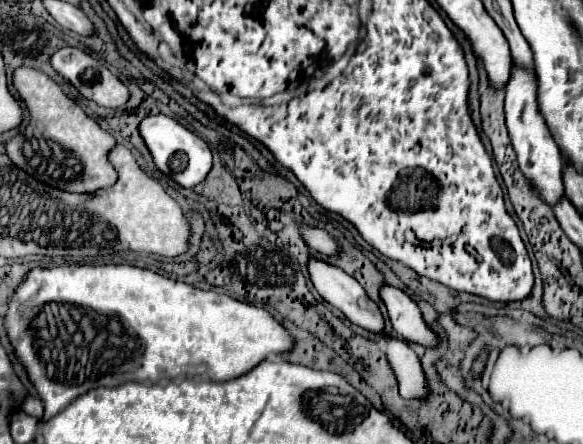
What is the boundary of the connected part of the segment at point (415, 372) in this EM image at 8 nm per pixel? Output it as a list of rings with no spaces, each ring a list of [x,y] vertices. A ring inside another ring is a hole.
[[[384,334],[384,340],[386,340],[386,360],[398,380],[400,396],[406,400],[416,398],[426,402],[430,398],[430,388],[416,352],[404,340],[398,340],[394,336]]]

